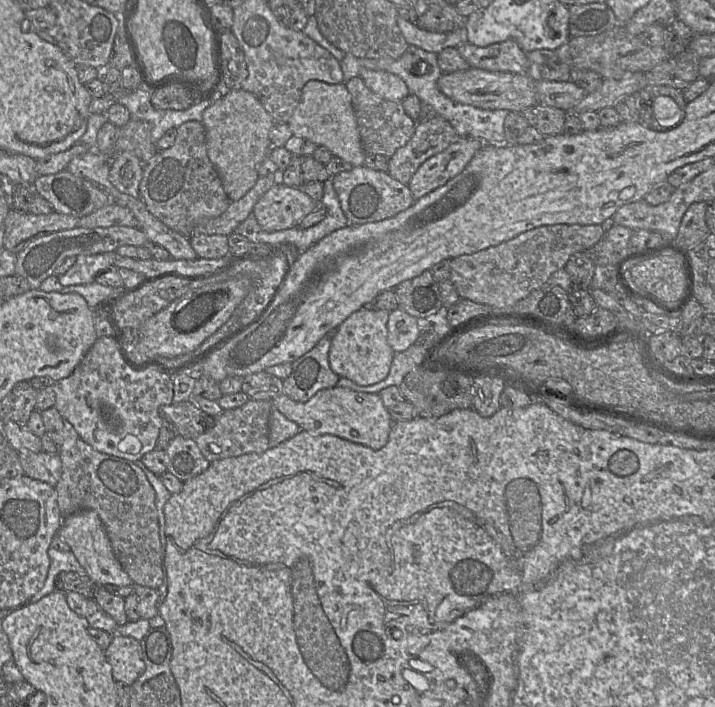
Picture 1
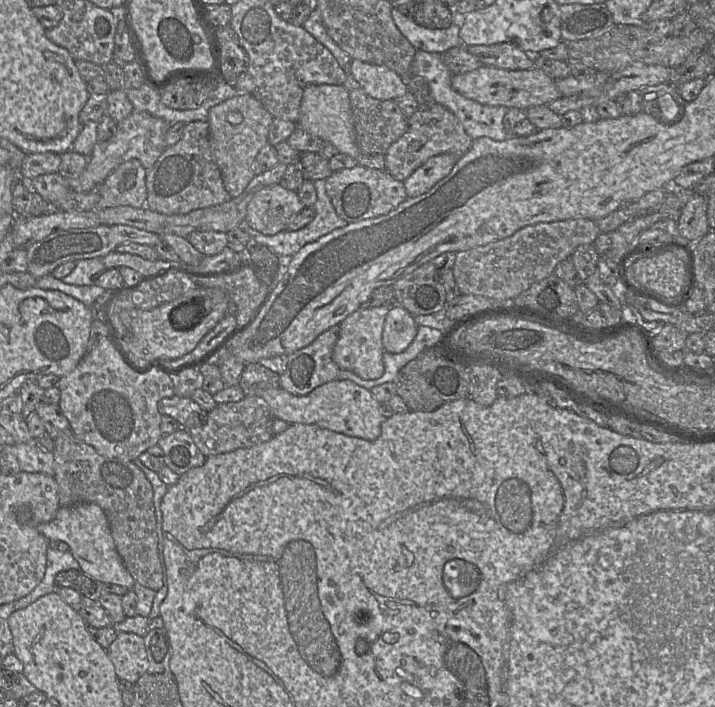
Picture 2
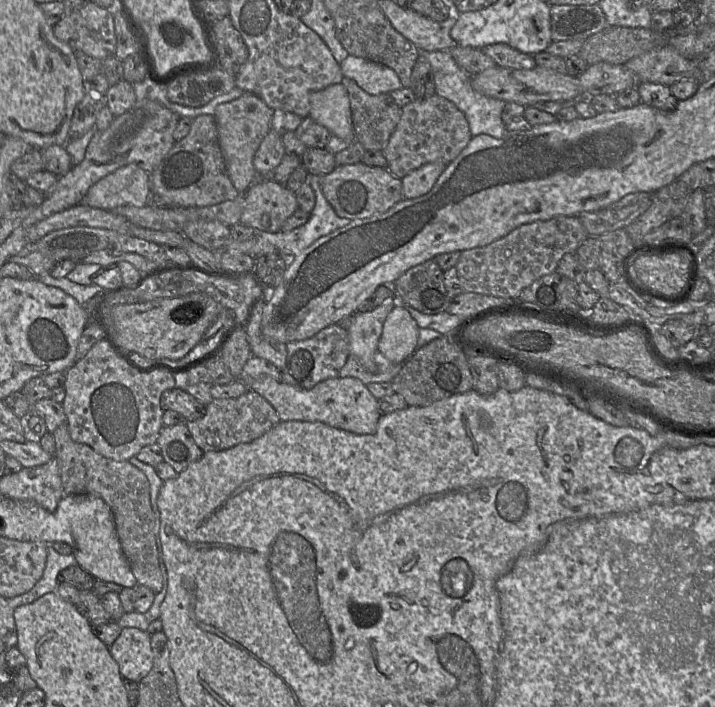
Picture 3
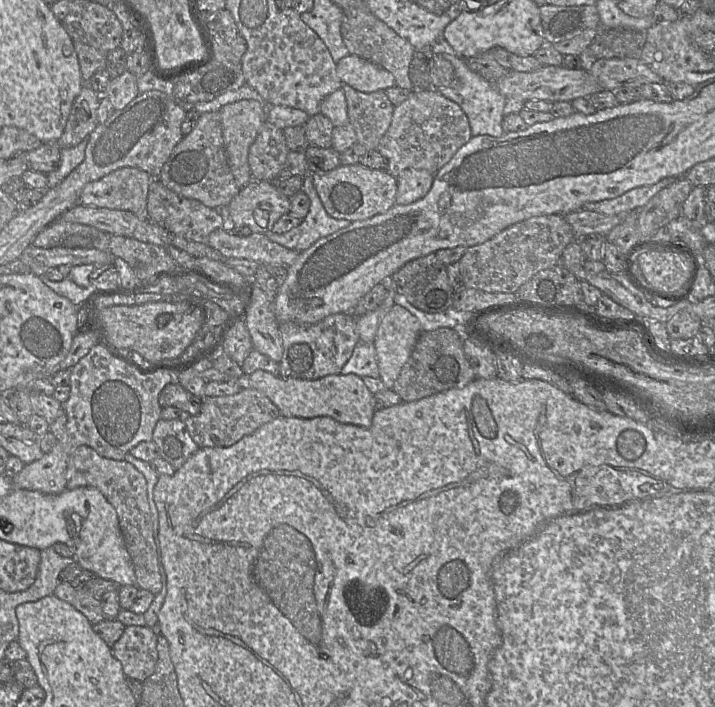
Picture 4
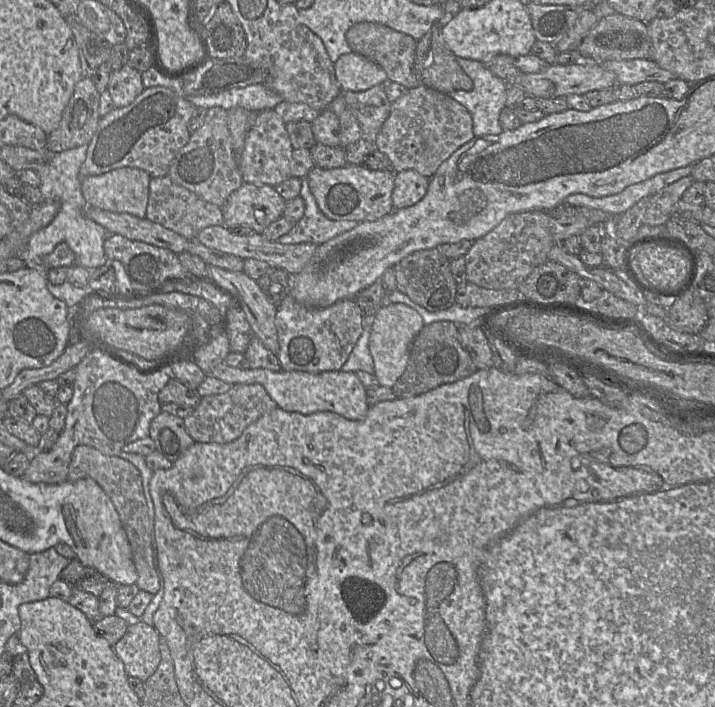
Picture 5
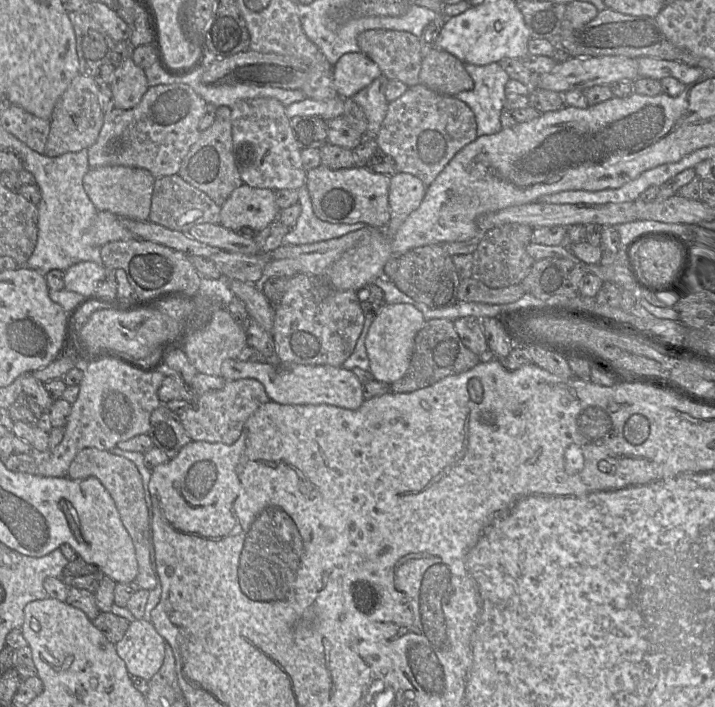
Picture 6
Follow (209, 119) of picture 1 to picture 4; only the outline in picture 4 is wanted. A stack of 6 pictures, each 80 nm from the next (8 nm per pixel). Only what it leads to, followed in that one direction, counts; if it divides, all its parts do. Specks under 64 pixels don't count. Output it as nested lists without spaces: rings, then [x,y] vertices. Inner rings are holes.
[[[245,99],[229,103],[219,110],[228,163],[239,188],[252,180],[249,149],[267,121],[267,106]]]

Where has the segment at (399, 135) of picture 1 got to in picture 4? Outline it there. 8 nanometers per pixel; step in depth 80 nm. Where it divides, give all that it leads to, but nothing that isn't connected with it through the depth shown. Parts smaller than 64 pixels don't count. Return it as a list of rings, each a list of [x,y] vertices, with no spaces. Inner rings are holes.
[[[343,83],[349,123],[353,126],[357,142],[368,151],[377,150],[382,137],[389,129],[394,106],[385,90],[364,93]]]

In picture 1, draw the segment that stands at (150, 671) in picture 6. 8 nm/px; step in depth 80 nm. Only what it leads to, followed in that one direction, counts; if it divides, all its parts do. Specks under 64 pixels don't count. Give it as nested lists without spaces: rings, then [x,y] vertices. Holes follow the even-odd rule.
[[[115,634],[104,652],[115,681],[131,686],[145,671],[140,641]]]

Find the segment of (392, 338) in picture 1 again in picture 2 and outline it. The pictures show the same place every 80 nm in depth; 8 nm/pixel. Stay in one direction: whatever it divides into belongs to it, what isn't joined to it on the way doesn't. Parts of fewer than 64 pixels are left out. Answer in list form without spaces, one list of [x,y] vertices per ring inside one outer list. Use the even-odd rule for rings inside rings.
[[[393,304],[383,326],[382,343],[385,352],[402,353],[413,342],[417,331],[413,315],[400,305]]]

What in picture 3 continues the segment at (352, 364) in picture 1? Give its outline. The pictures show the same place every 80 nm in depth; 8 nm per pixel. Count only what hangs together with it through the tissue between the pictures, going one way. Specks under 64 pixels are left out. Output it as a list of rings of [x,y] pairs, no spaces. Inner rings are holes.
[[[394,283],[383,284],[393,291],[393,297],[372,311],[355,312],[339,324],[345,327],[349,336],[350,355],[355,357],[361,366],[370,373],[377,373],[374,361],[383,323],[390,311],[397,305],[394,296]]]

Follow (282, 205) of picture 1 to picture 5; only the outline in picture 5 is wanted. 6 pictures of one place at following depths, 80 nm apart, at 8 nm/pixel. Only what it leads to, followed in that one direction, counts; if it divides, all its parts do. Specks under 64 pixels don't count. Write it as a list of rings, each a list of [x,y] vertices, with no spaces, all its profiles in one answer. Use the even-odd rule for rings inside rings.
[[[242,184],[240,188],[231,193],[222,207],[224,225],[229,229],[239,226],[249,226],[255,233],[263,233],[274,221],[283,216],[287,202],[270,185]]]

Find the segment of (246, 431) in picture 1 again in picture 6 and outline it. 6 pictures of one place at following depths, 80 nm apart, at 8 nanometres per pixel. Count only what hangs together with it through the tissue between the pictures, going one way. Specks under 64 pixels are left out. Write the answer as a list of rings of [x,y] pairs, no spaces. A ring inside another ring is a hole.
[[[256,379],[226,381],[220,390],[210,390],[199,396],[191,409],[179,415],[182,425],[193,441],[231,445],[240,437],[248,418],[263,404],[270,401],[265,387]]]

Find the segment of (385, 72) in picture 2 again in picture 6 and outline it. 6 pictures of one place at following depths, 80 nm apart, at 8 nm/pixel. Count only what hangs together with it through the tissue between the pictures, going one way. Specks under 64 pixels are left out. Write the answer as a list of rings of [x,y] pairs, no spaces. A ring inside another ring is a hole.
[[[362,52],[342,55],[334,65],[334,83],[338,95],[351,98],[382,74],[379,66]]]

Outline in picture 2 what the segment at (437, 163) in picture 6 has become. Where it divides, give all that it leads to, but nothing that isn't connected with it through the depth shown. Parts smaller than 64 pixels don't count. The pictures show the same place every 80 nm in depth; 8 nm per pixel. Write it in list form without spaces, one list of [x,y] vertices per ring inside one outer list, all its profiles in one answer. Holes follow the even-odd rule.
[[[435,103],[430,109],[418,110],[408,118],[407,131],[391,144],[385,154],[386,171],[403,182],[433,156],[450,153],[461,157],[471,148],[473,141],[458,118],[445,106]]]

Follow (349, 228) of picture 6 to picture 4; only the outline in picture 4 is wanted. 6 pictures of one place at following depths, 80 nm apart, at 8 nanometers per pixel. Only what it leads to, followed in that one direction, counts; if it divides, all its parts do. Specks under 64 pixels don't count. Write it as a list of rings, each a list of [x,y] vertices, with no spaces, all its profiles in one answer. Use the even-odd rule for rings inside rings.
[[[312,174],[304,176],[302,190],[310,199],[310,208],[300,225],[290,231],[277,234],[266,232],[266,237],[288,249],[303,252],[319,239],[348,227],[352,222],[346,219],[334,219],[325,210],[314,187]]]

